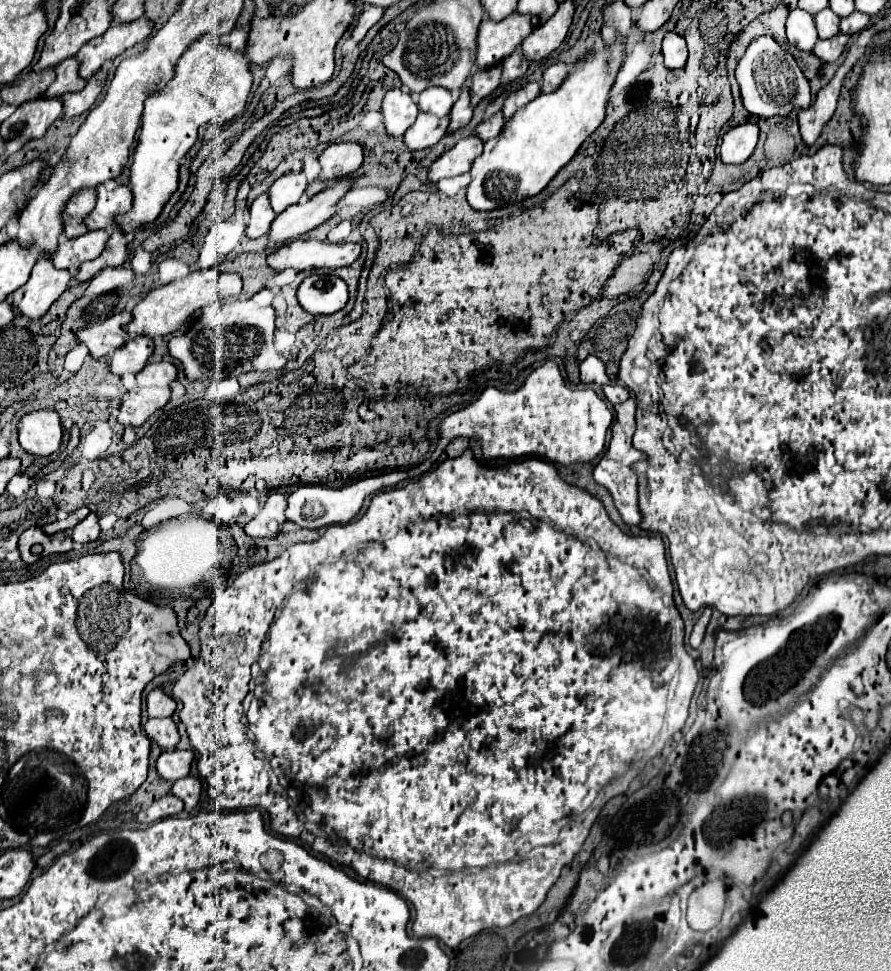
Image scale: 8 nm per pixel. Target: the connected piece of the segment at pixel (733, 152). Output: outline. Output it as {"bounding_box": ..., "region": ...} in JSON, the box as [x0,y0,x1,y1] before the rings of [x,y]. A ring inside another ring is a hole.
{"bounding_box":[722,122,758,164],"region":[[[752,122],[738,124],[722,136],[722,162],[724,164],[744,164],[758,142],[758,126]]]}

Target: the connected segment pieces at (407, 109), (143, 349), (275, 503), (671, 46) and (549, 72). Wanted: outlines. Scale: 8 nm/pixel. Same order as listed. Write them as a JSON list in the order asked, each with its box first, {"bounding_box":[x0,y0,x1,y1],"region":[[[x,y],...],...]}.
[{"bounding_box":[382,88,418,136],"region":[[[392,88],[386,92],[382,102],[384,126],[388,136],[402,136],[418,116],[418,106],[412,102],[410,94],[402,88]]]},{"bounding_box":[110,336,154,376],"region":[[[136,336],[112,354],[110,372],[116,374],[116,376],[138,374],[146,366],[152,352],[154,352],[152,340],[146,338],[146,336]]]},{"bounding_box":[244,494,286,538],"region":[[[270,494],[260,514],[244,526],[246,534],[252,538],[276,538],[278,530],[286,522],[284,508],[286,508],[286,498],[282,494]]]},{"bounding_box":[662,32,688,70],"region":[[[668,32],[662,42],[662,56],[664,56],[664,66],[670,70],[678,70],[686,64],[688,58],[688,48],[686,40],[674,32]]]},{"bounding_box":[542,62,572,94],"region":[[[556,62],[550,68],[546,68],[544,76],[542,76],[542,94],[554,92],[560,86],[560,82],[566,80],[566,76],[570,74],[570,70],[572,70],[572,66],[568,66],[564,62]]]}]

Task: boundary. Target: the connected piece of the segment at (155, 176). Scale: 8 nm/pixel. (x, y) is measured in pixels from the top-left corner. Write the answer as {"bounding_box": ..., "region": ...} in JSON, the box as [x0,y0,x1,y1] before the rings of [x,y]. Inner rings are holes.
{"bounding_box":[116,34,252,232],"region":[[[204,34],[186,50],[176,64],[176,76],[164,90],[146,100],[140,142],[130,160],[134,206],[116,220],[124,232],[130,232],[132,224],[144,226],[146,222],[156,220],[166,200],[178,188],[180,160],[198,142],[198,130],[208,122],[216,122],[218,126],[232,122],[246,106],[250,86],[252,74],[248,70],[248,58],[232,52],[228,46],[222,46],[216,34]]]}

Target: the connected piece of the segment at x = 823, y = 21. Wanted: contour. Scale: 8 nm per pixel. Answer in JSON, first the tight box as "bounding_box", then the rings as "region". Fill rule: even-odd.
{"bounding_box":[814,8,840,38],"region":[[[830,8],[818,12],[814,16],[814,22],[816,22],[820,38],[832,38],[832,36],[836,36],[840,32],[840,18]]]}

